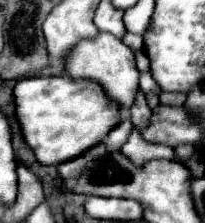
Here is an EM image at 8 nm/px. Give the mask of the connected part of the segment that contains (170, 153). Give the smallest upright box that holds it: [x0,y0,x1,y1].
[120,127,174,167]

